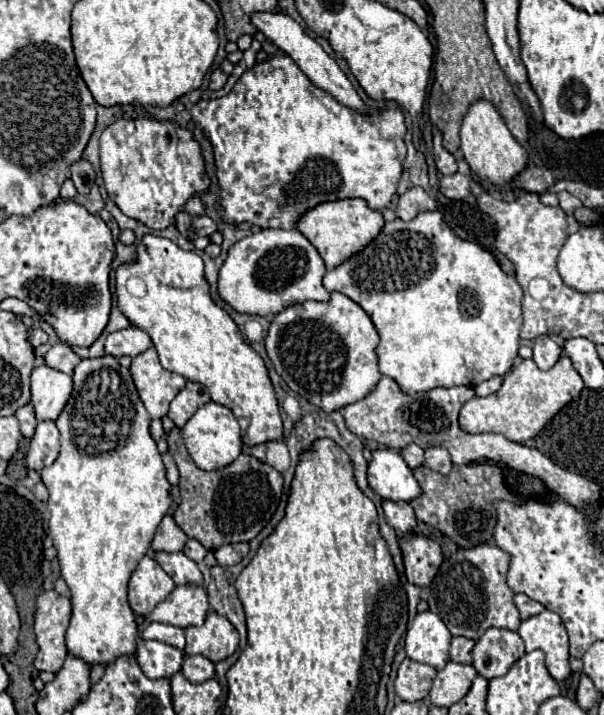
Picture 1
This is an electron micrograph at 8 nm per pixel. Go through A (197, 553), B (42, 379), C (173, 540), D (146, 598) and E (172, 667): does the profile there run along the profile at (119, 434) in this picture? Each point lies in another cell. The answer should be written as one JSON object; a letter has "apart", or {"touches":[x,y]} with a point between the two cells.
{"A":"apart","B":{"touches":[68,398]},"C":{"touches":[156,531]},"D":{"touches":[128,583]},"E":{"touches":[137,647]}}

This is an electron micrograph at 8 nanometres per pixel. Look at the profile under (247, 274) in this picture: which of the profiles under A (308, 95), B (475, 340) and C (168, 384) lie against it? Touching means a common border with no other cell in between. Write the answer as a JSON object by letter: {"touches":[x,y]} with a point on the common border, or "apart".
{"A":{"touches":[274,228]},"B":{"touches":[323,284]},"C":"apart"}

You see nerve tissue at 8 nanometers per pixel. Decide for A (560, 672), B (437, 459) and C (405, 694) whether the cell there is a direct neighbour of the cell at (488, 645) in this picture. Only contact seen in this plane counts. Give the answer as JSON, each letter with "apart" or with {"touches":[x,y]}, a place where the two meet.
{"A":{"touches":[522,640]},"B":"apart","C":"apart"}

